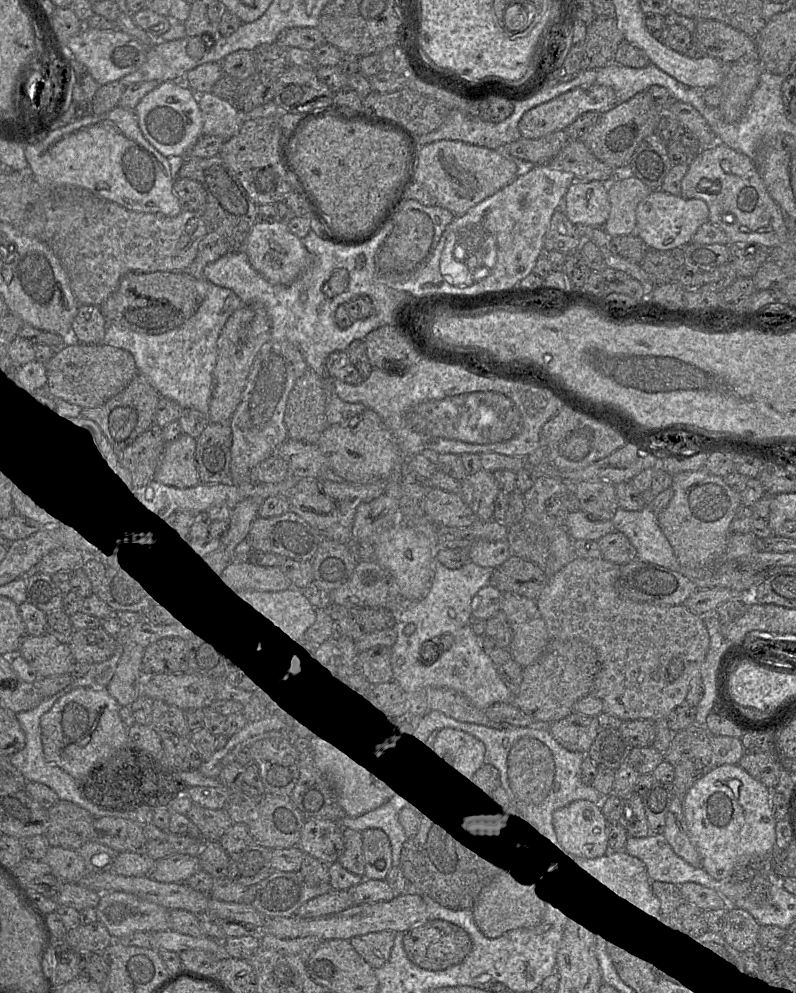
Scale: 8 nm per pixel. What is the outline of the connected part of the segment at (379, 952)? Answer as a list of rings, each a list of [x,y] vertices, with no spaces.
[[[393,931],[372,932],[352,938],[350,942],[368,963],[378,969],[388,962],[395,936]]]

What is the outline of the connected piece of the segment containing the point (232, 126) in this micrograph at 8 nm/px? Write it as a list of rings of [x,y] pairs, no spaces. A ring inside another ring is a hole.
[[[212,92],[198,95],[203,117],[202,135],[228,139],[241,127],[245,116],[230,100],[221,99]]]

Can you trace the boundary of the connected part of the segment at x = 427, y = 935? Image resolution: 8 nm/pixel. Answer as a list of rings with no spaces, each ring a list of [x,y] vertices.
[[[429,919],[404,932],[404,950],[408,958],[421,968],[439,971],[461,964],[469,955],[472,942],[459,926],[441,919]]]

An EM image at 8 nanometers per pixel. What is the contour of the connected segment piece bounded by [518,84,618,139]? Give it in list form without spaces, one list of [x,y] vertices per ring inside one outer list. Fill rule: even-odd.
[[[602,84],[581,85],[525,112],[518,124],[519,132],[523,138],[538,139],[549,133],[565,130],[586,112],[605,113],[617,104],[617,96],[612,87]]]

